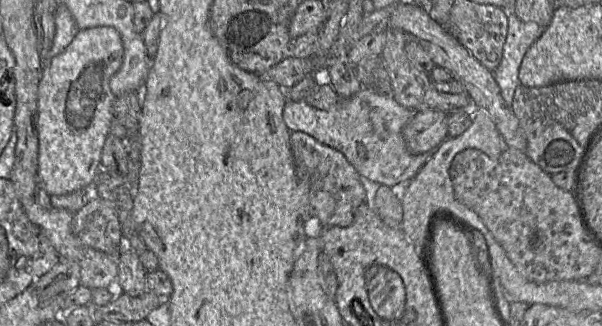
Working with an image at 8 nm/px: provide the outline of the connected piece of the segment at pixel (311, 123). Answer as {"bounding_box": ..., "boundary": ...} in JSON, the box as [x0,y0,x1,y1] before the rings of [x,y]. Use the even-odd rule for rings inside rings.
{"bounding_box":[283,87,435,196],"boundary":[[[362,87],[351,97],[340,99],[327,111],[309,105],[304,99],[287,100],[283,120],[291,132],[304,132],[320,143],[338,150],[361,177],[388,186],[401,196],[409,181],[435,152],[412,154],[408,151],[402,130],[413,114],[414,110],[398,104],[392,95],[380,95]],[[359,145],[366,150],[365,158],[358,155]]]}

